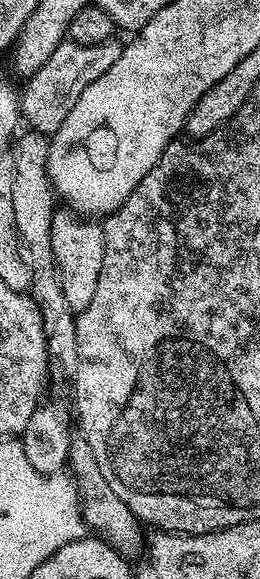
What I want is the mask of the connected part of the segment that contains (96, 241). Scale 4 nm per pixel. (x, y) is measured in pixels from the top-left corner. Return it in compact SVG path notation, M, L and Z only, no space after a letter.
M66 205L60 206L51 218L51 244L65 302L72 313L83 311L89 301L93 301L97 280L101 277L101 261L105 261L105 233L102 226Z

